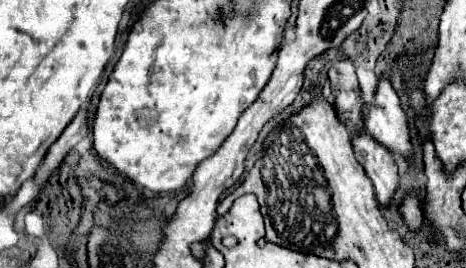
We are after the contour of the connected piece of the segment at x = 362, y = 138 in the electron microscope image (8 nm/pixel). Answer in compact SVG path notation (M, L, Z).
M365 130L357 132L351 138L351 142L355 148L355 158L365 168L367 176L371 178L371 182L375 186L379 204L387 208L399 186L397 164L395 164L393 152L389 152L385 146L381 146L377 140L373 140L373 136L369 136Z

